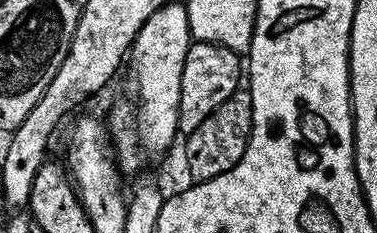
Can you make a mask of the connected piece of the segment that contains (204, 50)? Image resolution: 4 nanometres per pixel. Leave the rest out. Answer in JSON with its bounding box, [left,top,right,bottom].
[178,41,244,135]

